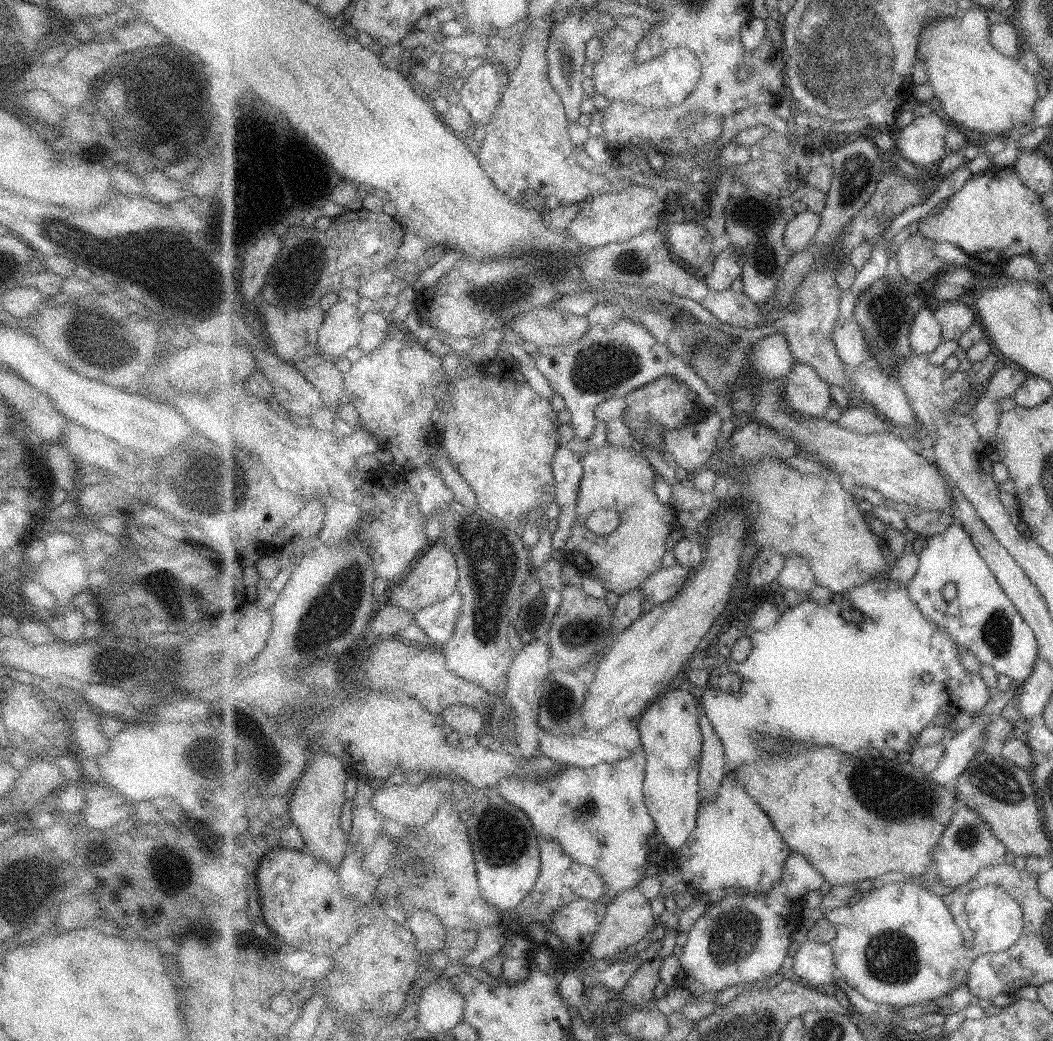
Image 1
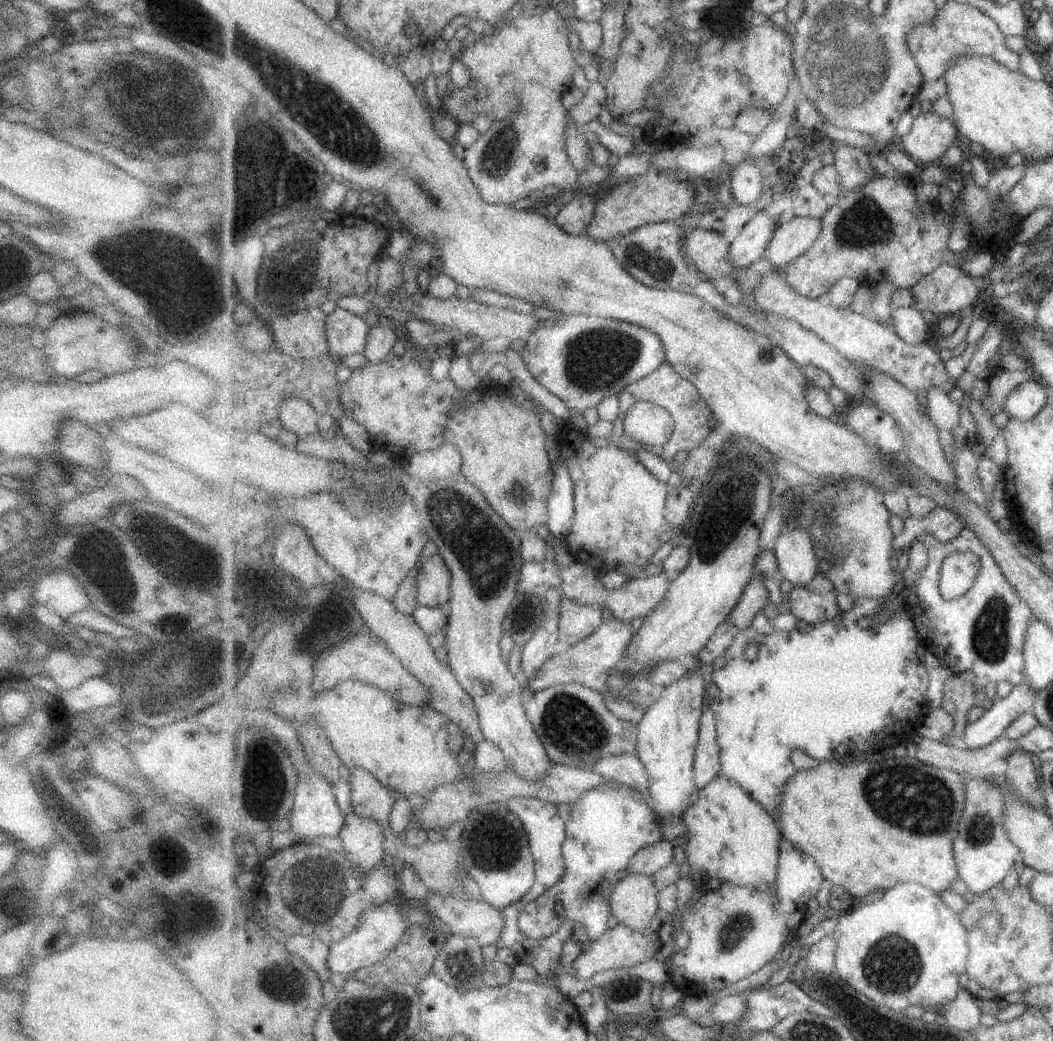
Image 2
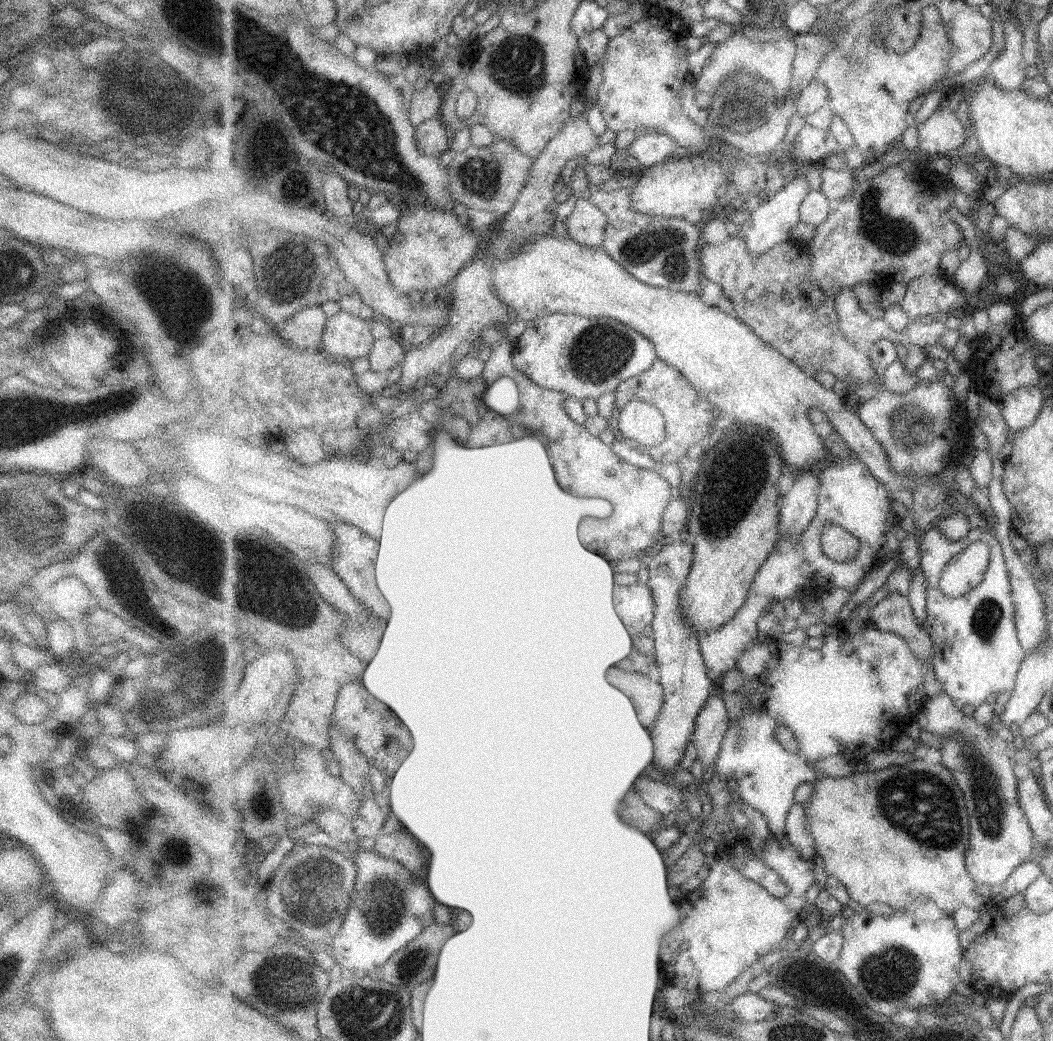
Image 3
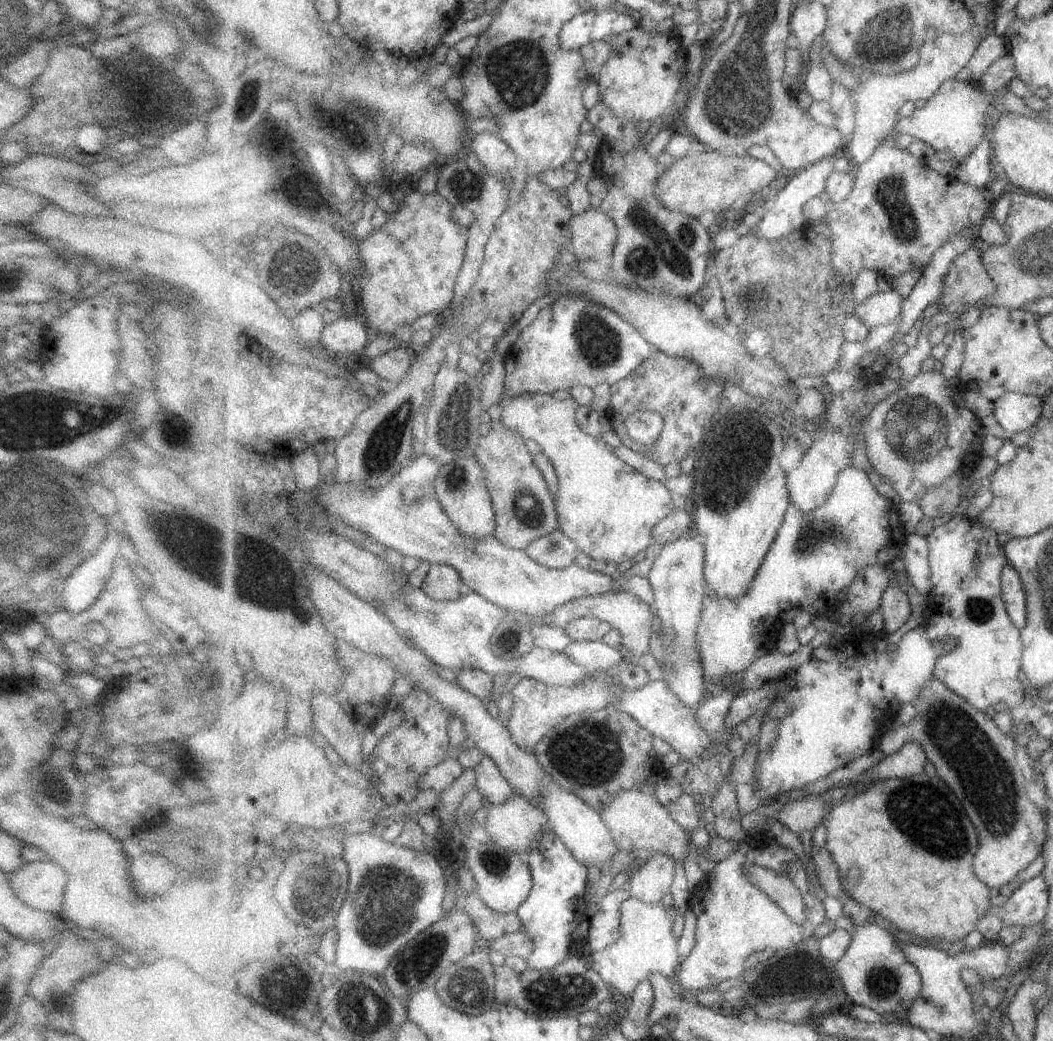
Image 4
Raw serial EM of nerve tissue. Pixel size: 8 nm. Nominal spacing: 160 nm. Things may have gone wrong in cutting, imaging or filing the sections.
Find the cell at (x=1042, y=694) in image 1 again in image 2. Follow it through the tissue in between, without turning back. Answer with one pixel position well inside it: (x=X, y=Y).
(x=1046, y=653)

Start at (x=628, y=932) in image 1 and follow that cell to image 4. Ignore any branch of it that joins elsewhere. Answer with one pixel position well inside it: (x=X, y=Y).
(x=651, y=884)

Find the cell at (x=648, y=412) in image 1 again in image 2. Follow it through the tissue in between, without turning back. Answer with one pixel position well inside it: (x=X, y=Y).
(x=693, y=419)

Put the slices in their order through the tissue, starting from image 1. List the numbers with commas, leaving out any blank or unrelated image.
1, 2, 3, 4

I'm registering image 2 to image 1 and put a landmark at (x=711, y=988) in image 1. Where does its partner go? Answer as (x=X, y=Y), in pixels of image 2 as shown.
(x=711, y=988)

